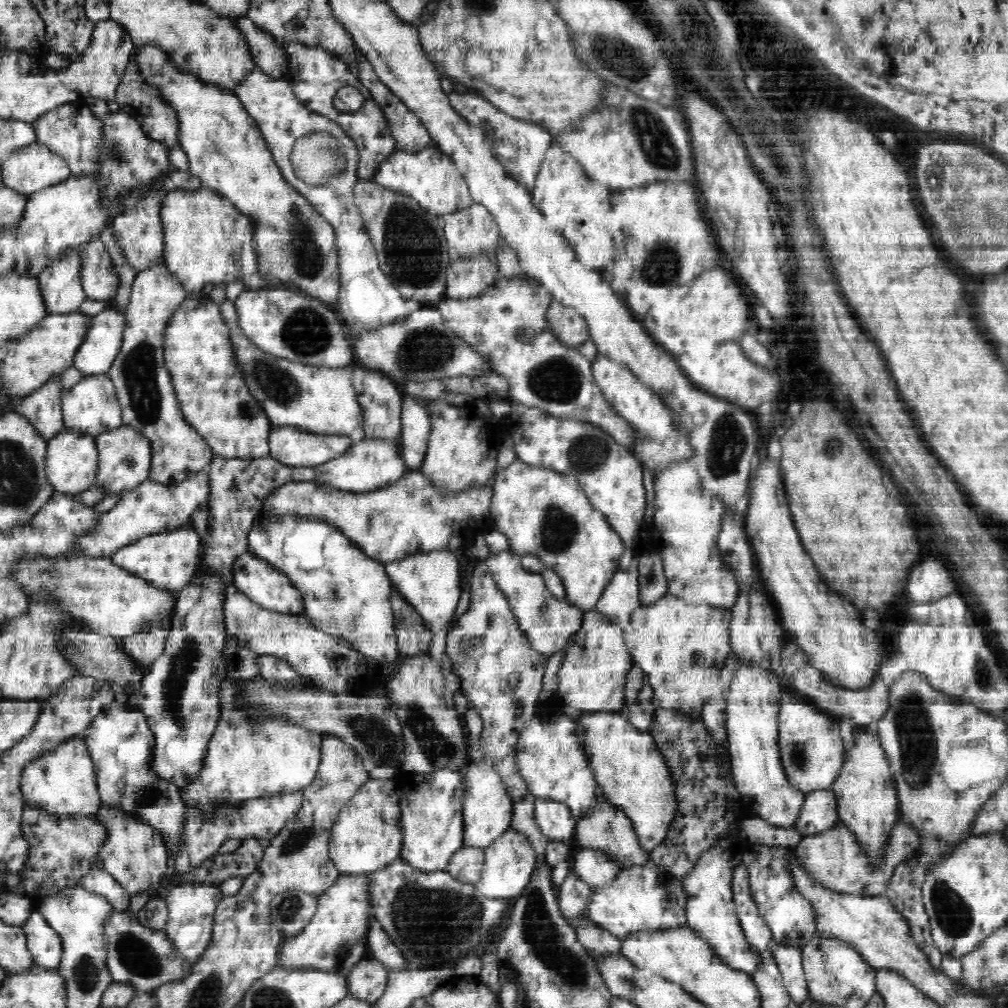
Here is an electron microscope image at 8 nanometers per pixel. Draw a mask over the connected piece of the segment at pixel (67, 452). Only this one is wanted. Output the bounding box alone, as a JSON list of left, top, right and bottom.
[46,428,99,496]

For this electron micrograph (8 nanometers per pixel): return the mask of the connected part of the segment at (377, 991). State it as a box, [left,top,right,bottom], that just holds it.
[346,958,389,1005]

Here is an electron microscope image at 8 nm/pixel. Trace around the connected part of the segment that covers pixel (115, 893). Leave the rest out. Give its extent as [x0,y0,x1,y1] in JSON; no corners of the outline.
[77,867,131,912]

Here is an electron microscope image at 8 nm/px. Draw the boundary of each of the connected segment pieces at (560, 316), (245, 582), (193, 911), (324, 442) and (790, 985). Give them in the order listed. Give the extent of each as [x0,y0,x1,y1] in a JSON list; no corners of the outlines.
[[546,300,591,349],[233,552,305,614],[162,883,224,963],[269,427,357,467],[772,944,810,1006]]

